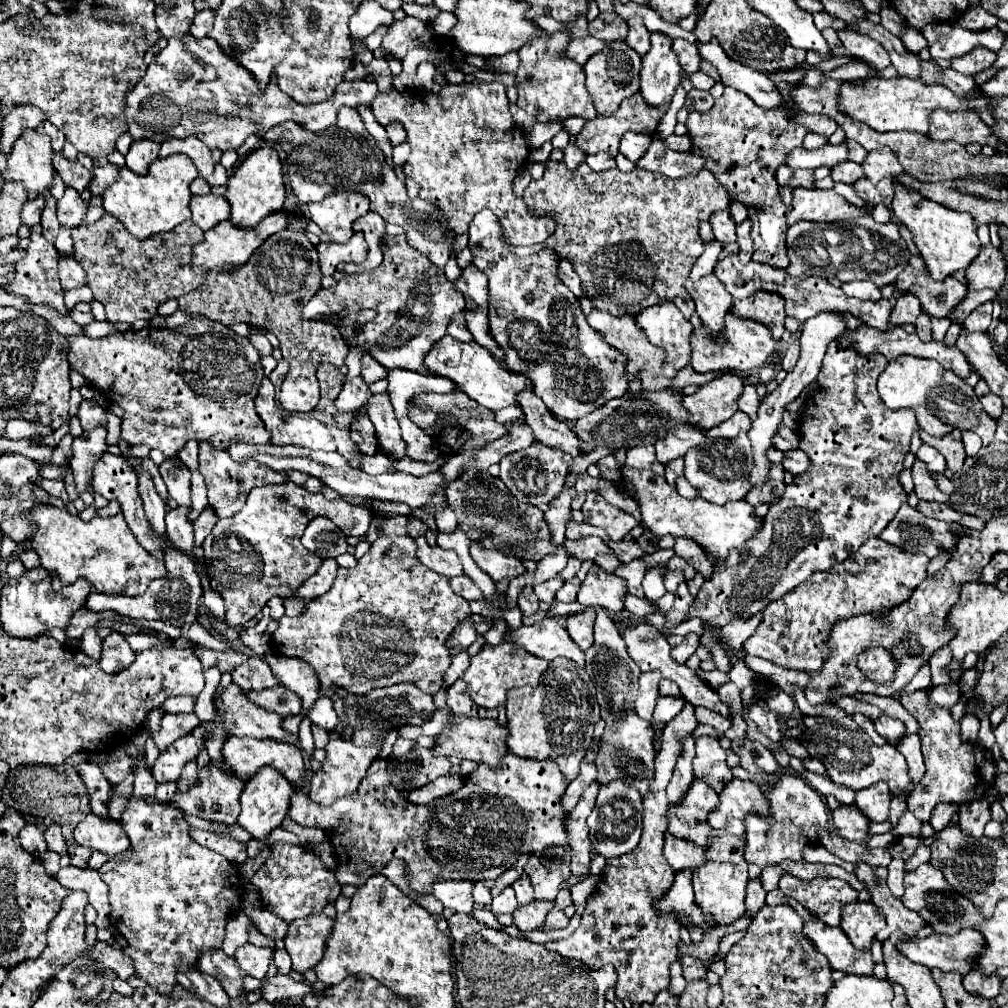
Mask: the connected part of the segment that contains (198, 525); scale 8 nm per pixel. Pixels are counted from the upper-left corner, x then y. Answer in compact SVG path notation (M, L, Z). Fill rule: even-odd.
M205 508L201 512L201 516L193 522L193 528L195 528L195 546L201 546L203 544L205 536L211 532L211 528L215 526L215 522L217 522L217 516L213 514L213 510Z

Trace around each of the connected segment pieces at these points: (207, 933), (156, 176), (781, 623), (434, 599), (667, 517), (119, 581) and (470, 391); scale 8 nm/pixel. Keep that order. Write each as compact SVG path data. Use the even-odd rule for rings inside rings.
M129 798L121 822L135 854L129 862L103 874L103 882L109 886L111 924L127 940L125 954L133 958L137 976L161 994L173 994L177 972L195 970L201 952L221 948L225 940L225 920L241 906L243 888L239 882L239 870L225 856L191 840L189 824L171 808L149 806L139 798Z
M183 154L155 160L153 166L149 166L147 176L137 176L125 166L121 170L121 178L115 184L105 188L103 208L109 214L113 214L117 220L121 220L135 238L145 240L145 238L151 238L153 234L169 232L175 226L179 226L181 222L191 218L189 186L195 178L197 178L197 170L195 170L193 162Z
M869 538L859 552L845 562L829 572L813 574L809 582L771 602L763 610L763 620L755 634L743 648L787 670L817 672L825 664L825 658L829 658L827 642L835 622L857 614L887 614L893 606L909 600L913 590L927 578L927 564L929 560L923 554L905 554L901 548L881 538Z
M389 536L377 538L371 544L369 552L363 558L359 558L355 568L339 568L331 590L311 600L301 616L283 616L279 620L279 628L273 634L273 640L275 648L281 654L297 656L315 668L323 692L345 688L351 694L363 696L375 688L413 682L425 694L435 696L441 690L443 674L451 664L451 654L445 642L457 626L457 622L463 620L467 614L471 614L469 602L451 590L449 578L425 568L417 560L413 540L407 536ZM389 546L405 548L405 558L387 558L385 550Z
M629 466L619 470L621 482L619 486L633 486L633 490L625 490L623 494L637 502L643 524L655 534L665 536L671 534L675 538L685 536L695 540L707 554L715 560L725 560L731 548L743 548L743 542L753 536L761 528L761 518L753 516L753 506L745 500L727 502L725 506L717 506L713 502L705 502L703 498L683 498L675 490L675 486L667 484L665 476L657 476L653 470L633 470Z
M37 506L29 514L37 524L37 532L31 542L41 556L41 566L53 574L53 588L69 586L77 578L85 578L101 594L125 594L135 596L145 592L149 582L167 574L163 560L153 558L133 536L123 514L111 518L91 518L83 522L79 516L69 514L67 508Z
M451 336L441 338L429 352L429 356L425 358L425 366L441 376L451 378L457 388L461 388L467 396L471 396L473 400L477 400L481 406L497 412L503 410L507 406L519 406L517 402L517 394L521 390L525 390L525 386L533 386L529 382L529 378L521 376L521 374L513 374L507 368L503 368L501 362L497 362L497 358L493 358L493 354L489 354L489 350L485 350L483 346L479 346L477 342L457 342Z

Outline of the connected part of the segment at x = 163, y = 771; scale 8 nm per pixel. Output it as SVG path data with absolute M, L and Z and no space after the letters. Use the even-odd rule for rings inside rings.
M199 726L191 734L173 742L165 754L161 754L153 764L153 776L157 782L177 782L181 770L187 762L197 760L197 756L205 750L205 726Z

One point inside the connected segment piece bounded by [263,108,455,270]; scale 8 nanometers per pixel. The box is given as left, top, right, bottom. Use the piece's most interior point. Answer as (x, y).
(344, 157)

